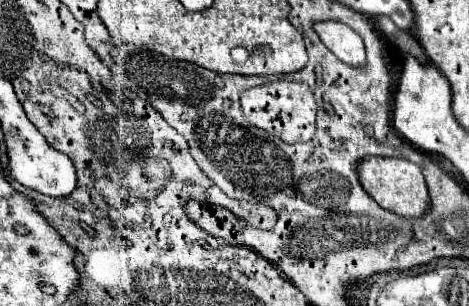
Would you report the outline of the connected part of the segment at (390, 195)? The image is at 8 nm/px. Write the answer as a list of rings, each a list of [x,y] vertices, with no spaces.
[[[365,156],[363,160],[357,162],[357,176],[359,182],[363,186],[365,192],[369,192],[369,196],[385,210],[403,216],[403,218],[419,218],[425,216],[429,212],[429,190],[427,190],[427,182],[421,174],[421,166],[405,160],[405,158],[385,158],[385,156]]]

